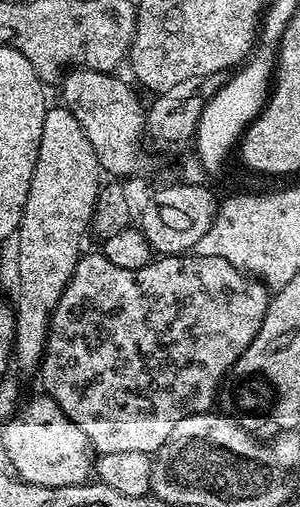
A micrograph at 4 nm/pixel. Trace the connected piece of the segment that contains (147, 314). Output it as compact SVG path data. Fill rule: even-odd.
M102 254L95 256L80 255L65 286L60 302L48 326L47 344L44 346L43 358L37 367L37 374L43 379L42 391L57 402L57 406L74 424L81 426L91 439L91 447L98 453L121 454L121 450L137 450L148 454L158 453L166 438L173 431L173 426L190 415L201 415L202 412L212 411L215 391L219 383L224 383L231 367L245 354L245 350L257 338L257 330L261 330L261 322L267 313L269 292L258 279L252 278L242 268L235 267L223 258L205 257L196 254L176 254L174 256L160 255L152 259L150 264L137 270L121 270L121 266L113 266L109 258Z

